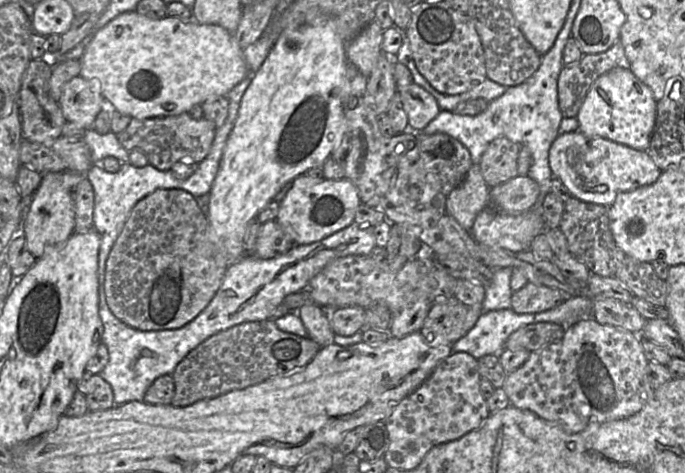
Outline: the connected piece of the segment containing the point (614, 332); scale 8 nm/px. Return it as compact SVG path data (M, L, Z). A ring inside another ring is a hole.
M593 317L566 327L562 339L531 351L527 361L507 375L502 386L510 405L529 410L549 422L561 424L570 432L582 432L592 424L629 417L653 398L648 375L648 360L637 333L612 325L602 325Z

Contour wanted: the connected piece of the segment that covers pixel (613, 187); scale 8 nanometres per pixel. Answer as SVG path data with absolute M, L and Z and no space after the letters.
M578 130L558 135L549 149L548 159L552 173L562 181L573 197L603 206L611 206L618 193L653 184L662 173L647 151L639 151L604 138L588 137Z

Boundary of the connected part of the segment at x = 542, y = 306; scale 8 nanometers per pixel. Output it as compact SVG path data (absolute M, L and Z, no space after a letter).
M528 282L512 293L511 309L518 314L539 313L560 304L567 295L556 288Z

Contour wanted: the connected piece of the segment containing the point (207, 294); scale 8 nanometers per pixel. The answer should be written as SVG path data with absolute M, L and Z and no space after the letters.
M159 189L142 198L131 211L125 226L113 245L105 266L104 291L106 303L111 312L126 325L140 331L159 331L167 329L178 329L192 321L210 303L218 291L225 271L227 269L224 247L211 228L207 217L197 205L196 198L187 191L181 189Z

